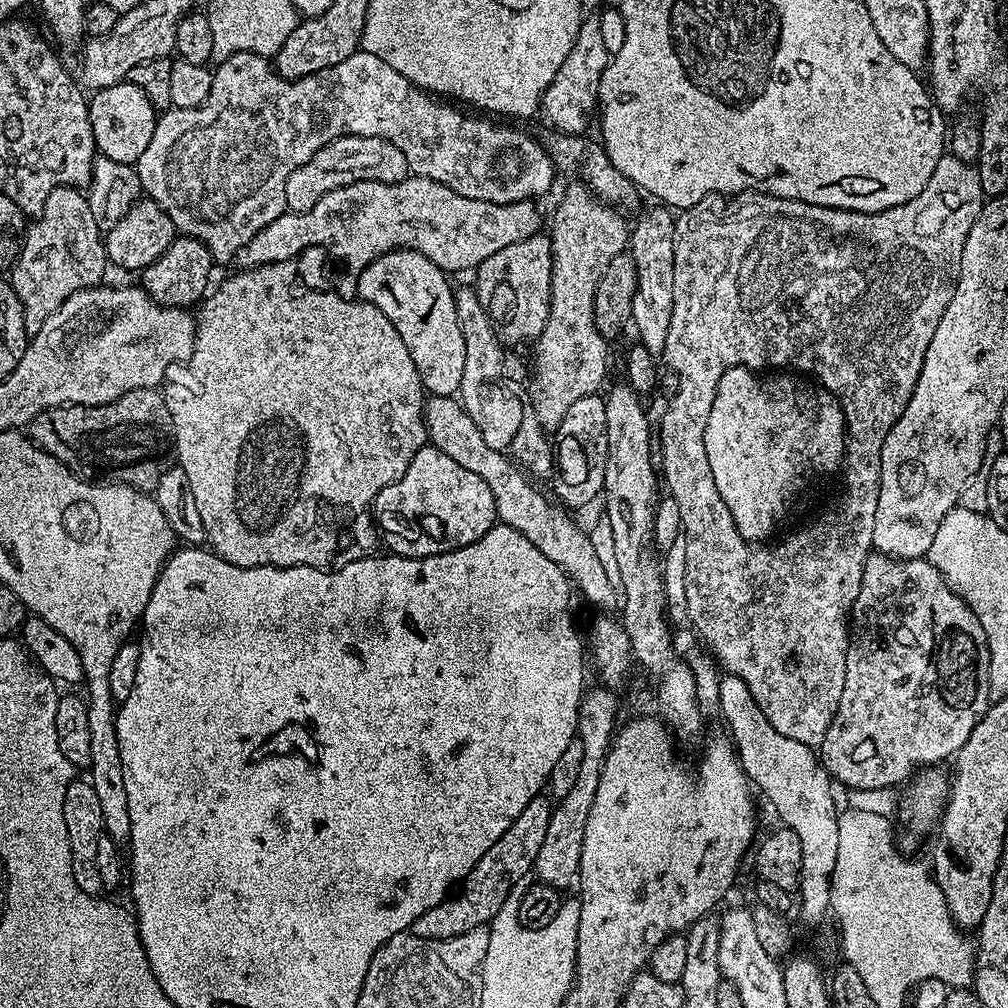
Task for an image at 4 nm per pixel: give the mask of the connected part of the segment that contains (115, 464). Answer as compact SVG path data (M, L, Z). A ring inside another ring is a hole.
M155 388L130 390L109 404L64 404L60 408L51 408L33 418L26 432L37 448L62 462L62 466L69 468L75 476L89 482L129 484L131 488L152 490L158 478L162 478L162 474L169 468L174 456L170 410L166 410L164 397Z

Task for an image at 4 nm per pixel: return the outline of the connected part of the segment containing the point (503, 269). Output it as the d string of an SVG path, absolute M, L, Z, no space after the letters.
M537 234L490 254L474 276L478 298L505 345L534 342L540 337L552 297L552 241L547 235Z

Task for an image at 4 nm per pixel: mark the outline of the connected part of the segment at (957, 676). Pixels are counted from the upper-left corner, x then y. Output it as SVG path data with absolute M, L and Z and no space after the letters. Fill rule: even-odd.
M873 551L866 558L866 566L862 570L862 586L858 590L858 598L852 607L850 617L854 635L851 637L846 654L846 686L842 686L842 702L838 702L838 710L834 714L834 722L830 722L830 730L826 730L826 738L818 746L818 755L824 763L832 780L837 785L845 784L845 789L875 790L878 787L895 789L895 784L909 781L917 770L939 765L940 760L951 761L960 747L970 738L970 730L984 717L988 709L988 639L986 630L982 630L982 622L972 613L972 607L963 600L948 583L942 573L926 558L919 560L897 560L894 556L886 556L882 552Z

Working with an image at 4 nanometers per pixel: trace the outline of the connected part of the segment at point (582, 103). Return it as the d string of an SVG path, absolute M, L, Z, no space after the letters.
M585 18L580 22L580 29L578 30L578 34L574 38L574 46L570 46L570 54L566 54L566 62L562 62L562 66L558 66L558 74L554 74L554 82L550 82L550 86L546 86L546 90L544 91L544 96L540 99L540 106L542 109L542 116L545 116L546 119L549 120L551 127L555 129L557 132L565 132L566 134L570 134L571 136L583 136L585 133L589 131L588 127L593 127L594 117L598 112L598 101L600 98L600 79L602 78L602 74L606 70L606 66L608 65L610 59L610 47L608 48L608 44L604 41L604 28L599 24L596 20L591 20L591 18Z

